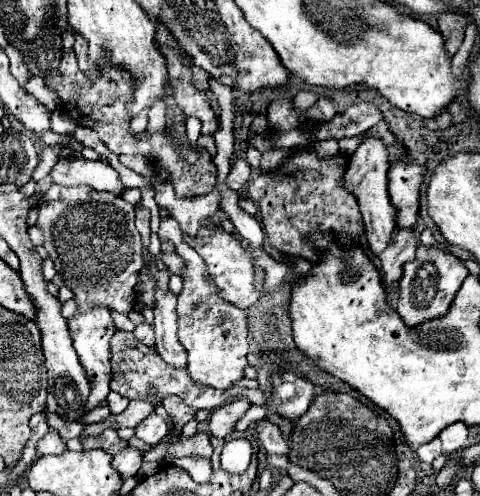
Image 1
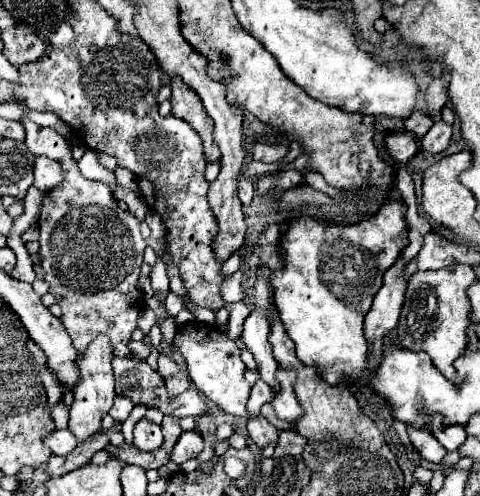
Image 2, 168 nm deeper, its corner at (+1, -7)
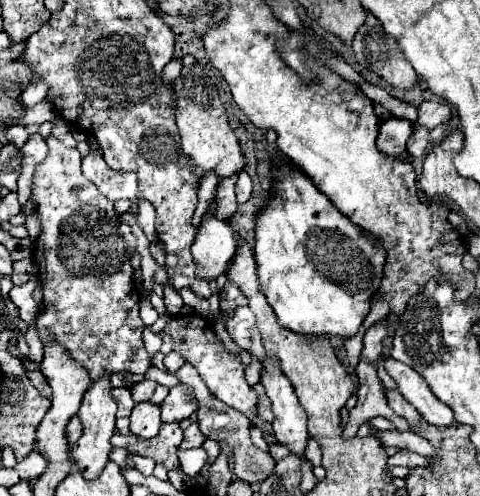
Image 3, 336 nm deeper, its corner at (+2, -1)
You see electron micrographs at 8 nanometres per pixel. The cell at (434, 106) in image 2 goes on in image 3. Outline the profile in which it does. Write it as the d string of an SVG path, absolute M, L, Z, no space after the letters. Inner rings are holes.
M426 101L426 103L418 105L418 121L414 123L414 127L424 125L428 129L434 129L436 125L440 125L448 119L450 119L450 107L446 103Z

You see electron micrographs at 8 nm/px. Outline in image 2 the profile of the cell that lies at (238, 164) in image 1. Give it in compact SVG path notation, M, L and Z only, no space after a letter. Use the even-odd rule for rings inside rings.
M239 179L239 199L243 205L249 205L251 199L253 199L253 193L255 193L255 187L251 183L251 179Z

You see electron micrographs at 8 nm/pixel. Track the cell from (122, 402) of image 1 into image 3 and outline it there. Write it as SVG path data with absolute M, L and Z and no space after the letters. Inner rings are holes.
M112 389L112 395L118 403L118 411L116 411L116 417L130 417L130 411L134 407L134 401L132 401L132 395L130 395L130 389Z

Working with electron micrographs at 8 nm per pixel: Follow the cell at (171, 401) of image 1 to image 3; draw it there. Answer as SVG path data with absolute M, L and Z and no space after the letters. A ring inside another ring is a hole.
M162 423L160 433L154 439L138 439L136 435L120 435L116 433L110 443L114 447L124 447L130 455L142 455L154 459L154 463L162 463L168 469L178 467L178 445L182 441L182 429L178 423Z

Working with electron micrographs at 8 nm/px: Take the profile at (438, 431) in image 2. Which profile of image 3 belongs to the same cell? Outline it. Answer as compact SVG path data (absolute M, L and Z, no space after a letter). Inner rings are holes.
M386 357L384 361L386 371L390 373L390 377L398 383L398 389L402 393L402 397L412 403L418 413L430 423L430 425L438 425L438 427L450 427L450 425L458 425L454 419L454 413L448 405L444 405L428 387L428 383L424 381L424 377L420 373L416 373L412 367L398 363L392 357Z

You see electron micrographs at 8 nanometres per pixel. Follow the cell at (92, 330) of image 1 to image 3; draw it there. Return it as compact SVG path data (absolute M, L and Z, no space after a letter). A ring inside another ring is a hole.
M104 373L98 381L92 381L88 391L84 393L84 399L82 399L82 405L78 409L78 417L82 421L82 435L80 439L76 441L76 445L72 447L72 455L74 455L74 461L76 465L72 467L74 471L82 471L86 479L96 479L104 465L108 463L108 453L112 449L110 445L110 437L114 435L114 421L116 421L116 401L112 397L112 385L110 385L110 375Z

